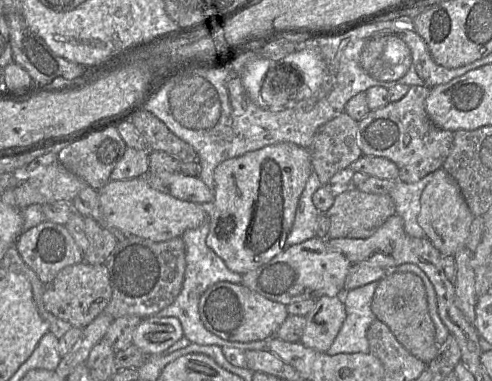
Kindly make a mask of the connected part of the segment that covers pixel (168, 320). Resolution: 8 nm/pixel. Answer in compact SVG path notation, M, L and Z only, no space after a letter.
M175 317L143 318L133 333L132 344L148 355L161 354L184 336Z

